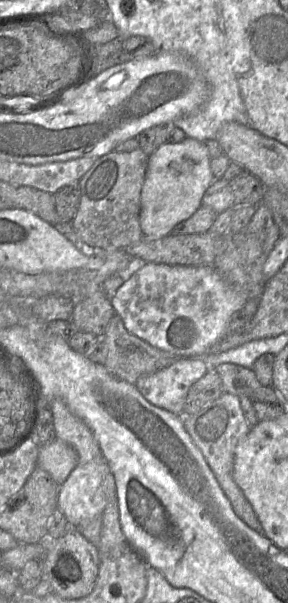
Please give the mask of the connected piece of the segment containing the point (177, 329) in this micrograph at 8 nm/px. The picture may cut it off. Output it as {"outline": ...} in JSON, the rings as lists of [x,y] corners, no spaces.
{"outline":[[[146,263],[141,266],[137,271],[130,275],[127,280],[124,281],[124,283],[117,289],[115,294],[110,299],[110,303],[115,310],[115,314],[121,318],[129,333],[144,340],[157,349],[185,358],[203,358],[208,355],[208,349],[227,334],[227,324],[231,316],[235,312],[241,311],[246,302],[247,299],[230,288],[212,265],[171,266],[156,263]]]}

